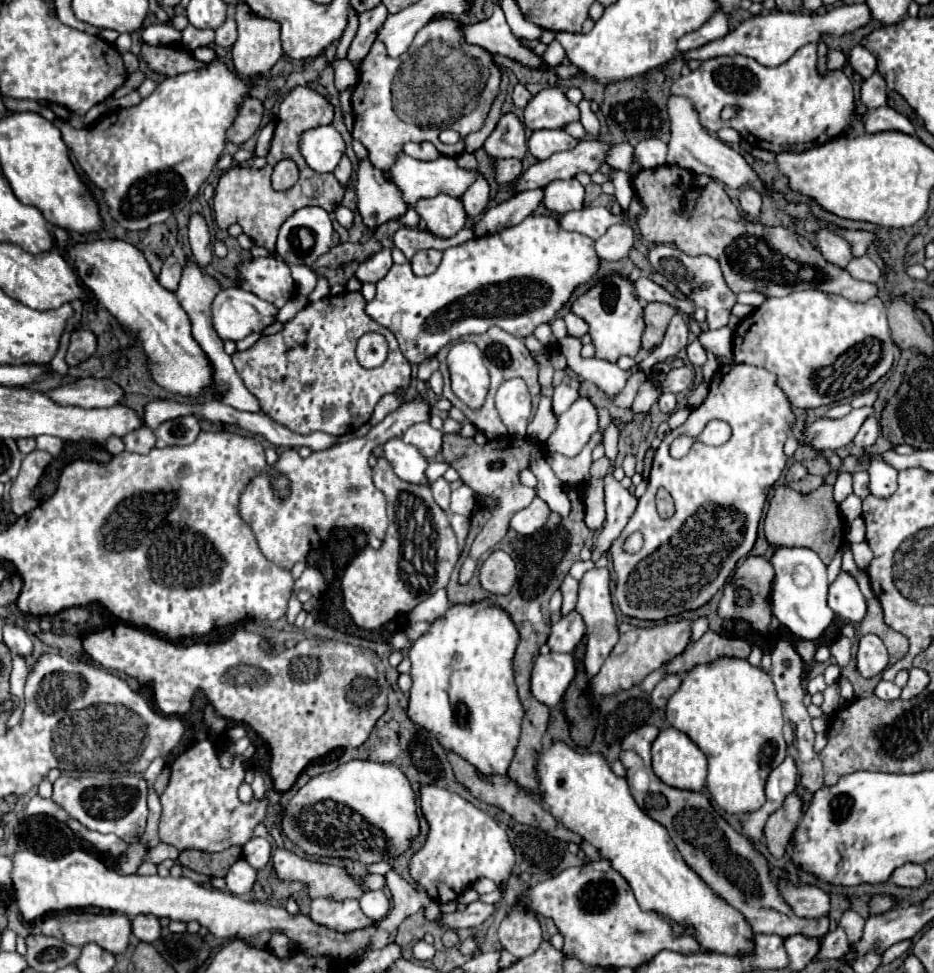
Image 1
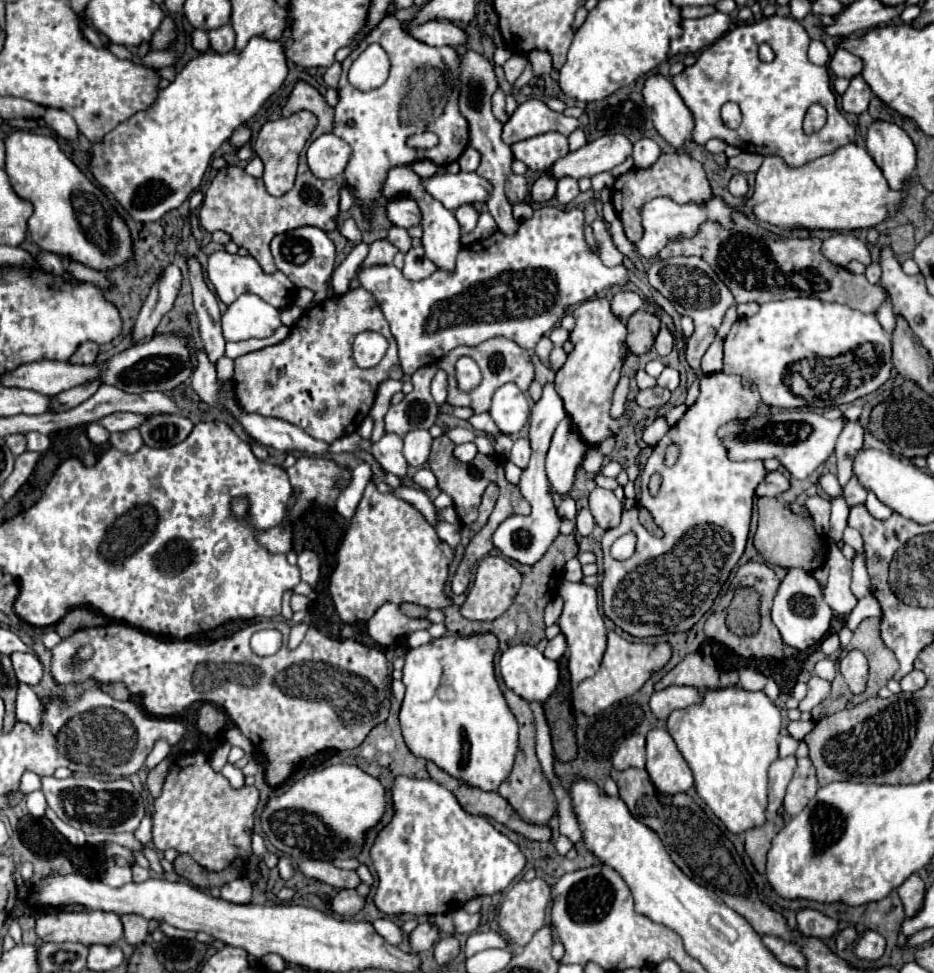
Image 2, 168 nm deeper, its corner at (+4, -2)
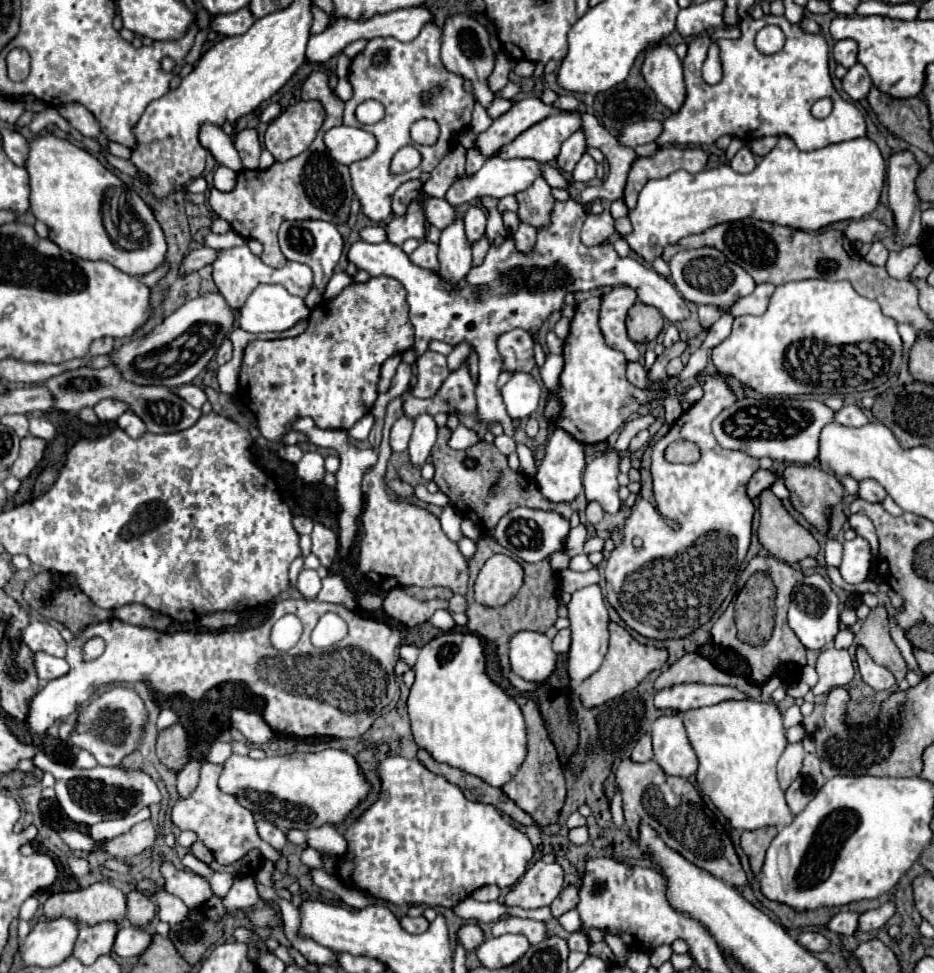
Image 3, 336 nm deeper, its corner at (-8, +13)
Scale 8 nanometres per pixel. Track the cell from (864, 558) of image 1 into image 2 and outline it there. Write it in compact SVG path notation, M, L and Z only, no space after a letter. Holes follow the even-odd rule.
M864 555L854 557L854 567L852 567L852 593L860 601L870 593L870 577L866 573L866 563Z

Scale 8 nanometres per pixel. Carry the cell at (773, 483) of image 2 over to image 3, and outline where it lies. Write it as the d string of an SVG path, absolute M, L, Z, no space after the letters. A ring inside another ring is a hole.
M758 470L748 484L748 496L756 498L762 490L770 488L774 484L774 480L776 480L776 474L772 470Z

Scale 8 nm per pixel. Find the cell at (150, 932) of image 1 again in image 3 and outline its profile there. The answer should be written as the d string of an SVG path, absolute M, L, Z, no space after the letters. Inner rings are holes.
M130 892L126 896L126 900L128 900L128 916L126 918L134 926L144 928L154 918L154 914L156 914L154 902L146 894L142 894L142 892Z

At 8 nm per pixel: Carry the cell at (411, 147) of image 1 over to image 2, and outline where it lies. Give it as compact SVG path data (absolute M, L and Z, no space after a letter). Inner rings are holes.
M416 161L416 163L412 163L412 169L422 177L422 179L428 179L430 175L434 175L436 173L436 165L434 163L430 163L430 161Z

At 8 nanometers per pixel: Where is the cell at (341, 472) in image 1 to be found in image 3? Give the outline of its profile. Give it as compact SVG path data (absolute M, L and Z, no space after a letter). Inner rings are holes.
M426 352L418 358L418 382L412 388L412 394L416 398L434 398L448 378L448 366L446 366L446 356L438 352Z

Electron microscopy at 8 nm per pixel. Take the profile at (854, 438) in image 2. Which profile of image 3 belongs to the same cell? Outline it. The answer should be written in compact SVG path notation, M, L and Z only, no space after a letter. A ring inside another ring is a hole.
M844 406L842 410L836 412L836 422L842 426L866 426L868 418L858 406Z

